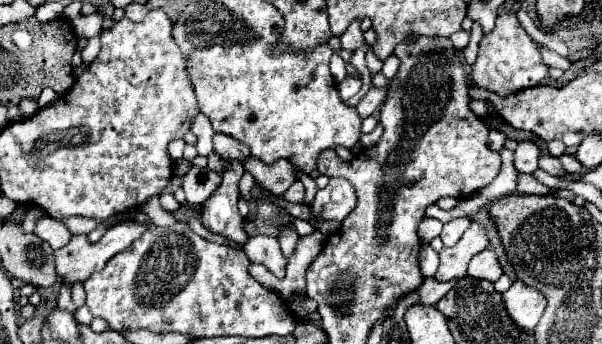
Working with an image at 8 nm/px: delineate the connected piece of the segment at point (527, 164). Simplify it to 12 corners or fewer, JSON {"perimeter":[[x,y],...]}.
{"perimeter":[[520,141],[514,167],[522,173],[538,169],[540,149],[532,141]]}

